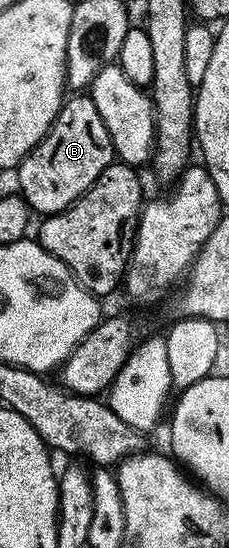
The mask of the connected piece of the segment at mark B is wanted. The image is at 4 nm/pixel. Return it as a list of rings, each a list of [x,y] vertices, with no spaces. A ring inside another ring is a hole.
[[[78,92],[70,97],[63,101],[56,120],[36,148],[32,148],[16,167],[17,193],[38,216],[55,214],[71,206],[96,184],[100,172],[116,158],[108,128],[104,128],[104,120],[100,120],[100,112],[96,112],[96,104],[92,104],[89,93]]]

